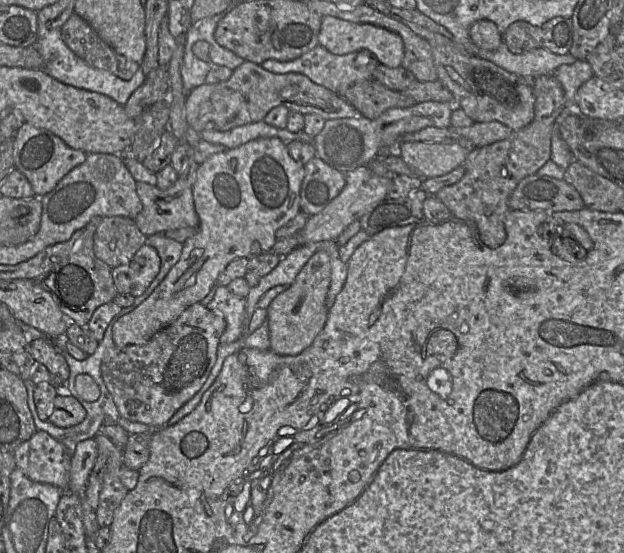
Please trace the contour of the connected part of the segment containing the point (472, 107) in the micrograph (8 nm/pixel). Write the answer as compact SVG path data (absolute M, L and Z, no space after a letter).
M431 45L438 80L451 91L455 107L461 108L474 122L497 121L517 131L534 119L535 97L531 79L512 73L495 63L466 52L460 45Z

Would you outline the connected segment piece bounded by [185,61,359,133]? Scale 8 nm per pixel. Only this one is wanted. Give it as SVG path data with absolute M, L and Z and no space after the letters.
M245 61L234 69L226 81L194 88L186 97L185 114L188 125L196 132L201 133L205 129L229 131L263 121L269 111L278 106L285 106L290 111L304 115L317 114L325 120L359 115L357 109L343 97L314 83L303 74L275 74L250 61Z

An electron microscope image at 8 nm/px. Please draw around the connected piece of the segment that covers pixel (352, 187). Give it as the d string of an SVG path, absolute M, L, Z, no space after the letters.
M361 166L345 174L346 184L321 212L309 216L305 227L301 230L301 245L337 240L342 232L354 221L360 220L371 205L388 197L392 179L376 175L368 166Z

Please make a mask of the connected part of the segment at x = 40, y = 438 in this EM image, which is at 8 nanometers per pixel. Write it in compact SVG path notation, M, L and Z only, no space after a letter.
M37 430L33 436L23 442L15 451L16 469L19 469L30 480L38 483L54 485L68 491L70 481L71 457L65 446L47 432Z

